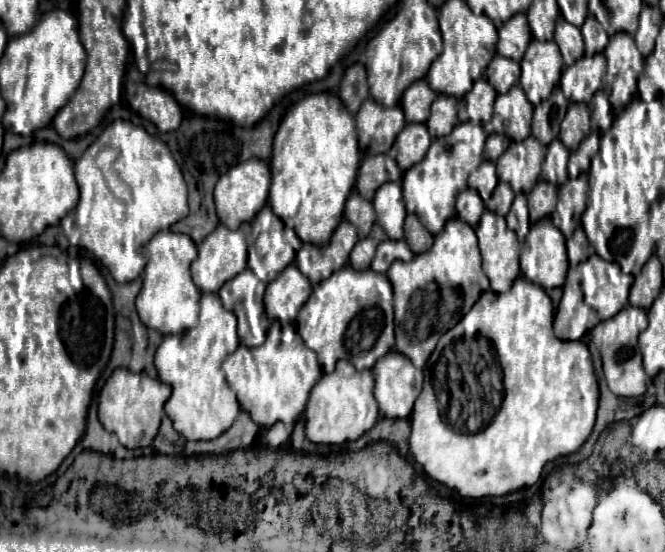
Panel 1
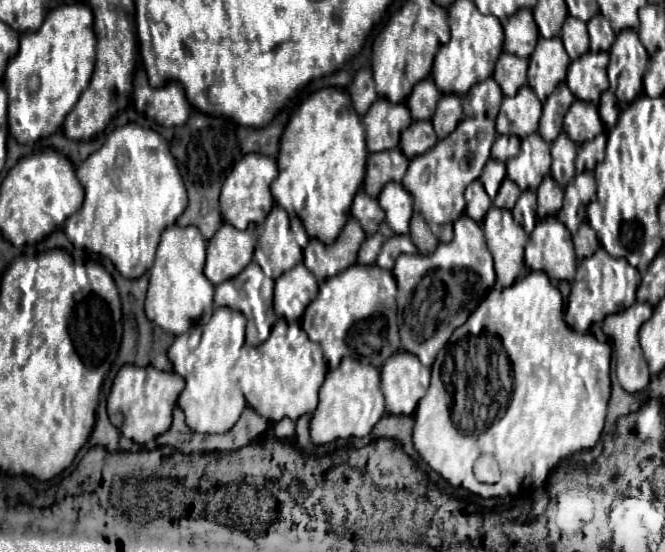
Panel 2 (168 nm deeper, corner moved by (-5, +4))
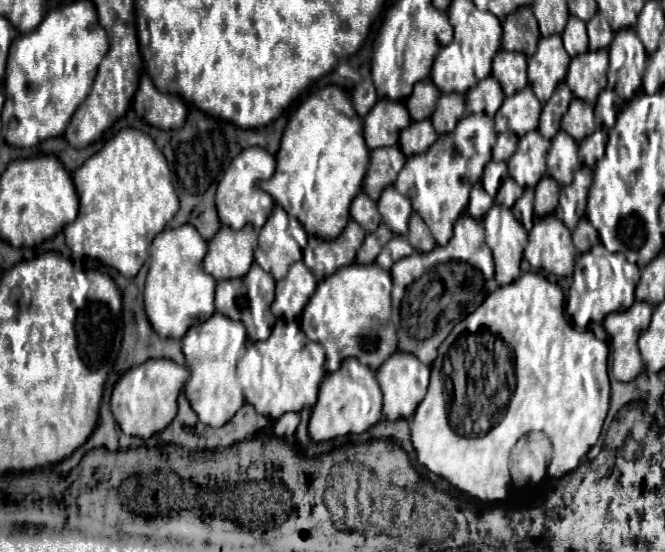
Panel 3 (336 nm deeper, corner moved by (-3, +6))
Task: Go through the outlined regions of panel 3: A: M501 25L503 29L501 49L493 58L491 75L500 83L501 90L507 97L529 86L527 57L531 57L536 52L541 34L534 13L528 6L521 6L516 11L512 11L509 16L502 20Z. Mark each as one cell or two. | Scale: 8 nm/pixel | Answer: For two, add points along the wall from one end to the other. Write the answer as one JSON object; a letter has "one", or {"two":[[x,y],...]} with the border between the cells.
{"A":{"two":[[501,49],[519,52],[526,57]]}}

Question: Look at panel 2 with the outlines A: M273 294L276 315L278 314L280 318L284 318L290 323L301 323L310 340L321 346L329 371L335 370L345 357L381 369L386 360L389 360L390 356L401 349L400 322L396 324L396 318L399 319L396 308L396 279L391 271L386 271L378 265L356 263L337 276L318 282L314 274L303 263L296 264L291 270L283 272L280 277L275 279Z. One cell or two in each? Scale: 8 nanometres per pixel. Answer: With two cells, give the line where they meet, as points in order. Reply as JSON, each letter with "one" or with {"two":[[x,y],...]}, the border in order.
{"A":{"two":[[319,282],[318,291],[303,311],[300,321]]}}

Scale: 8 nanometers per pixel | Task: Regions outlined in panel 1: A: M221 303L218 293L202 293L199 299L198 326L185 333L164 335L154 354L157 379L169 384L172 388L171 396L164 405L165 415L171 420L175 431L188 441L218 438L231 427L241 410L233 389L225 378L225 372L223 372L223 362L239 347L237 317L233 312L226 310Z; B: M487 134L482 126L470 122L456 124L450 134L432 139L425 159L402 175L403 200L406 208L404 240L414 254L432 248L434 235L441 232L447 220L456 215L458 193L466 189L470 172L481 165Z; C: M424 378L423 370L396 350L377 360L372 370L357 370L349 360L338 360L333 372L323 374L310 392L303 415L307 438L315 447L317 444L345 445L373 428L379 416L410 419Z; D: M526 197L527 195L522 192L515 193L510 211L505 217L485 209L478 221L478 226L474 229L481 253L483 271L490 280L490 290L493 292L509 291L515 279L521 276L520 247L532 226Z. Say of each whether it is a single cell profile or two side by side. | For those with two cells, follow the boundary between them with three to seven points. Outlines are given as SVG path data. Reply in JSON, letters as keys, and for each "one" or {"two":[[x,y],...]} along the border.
{"A":"one","B":{"two":[[407,214],[412,213],[434,234]]},"C":{"two":[[372,370],[373,395],[380,415]]},"D":{"two":[[505,217],[504,222],[516,234],[520,243]]}}

